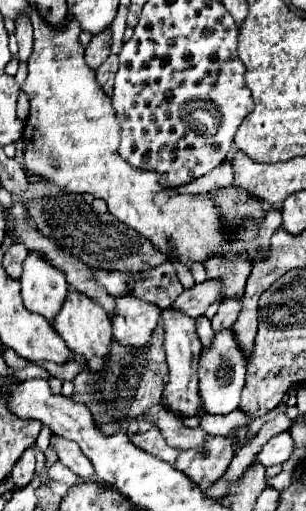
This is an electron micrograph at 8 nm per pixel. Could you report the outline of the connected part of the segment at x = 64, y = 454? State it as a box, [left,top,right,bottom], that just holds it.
[51,435,95,481]

